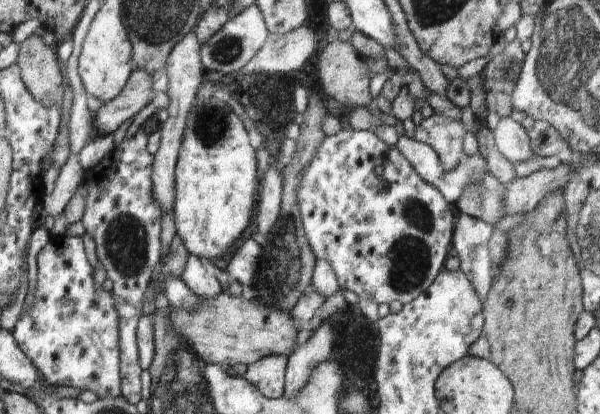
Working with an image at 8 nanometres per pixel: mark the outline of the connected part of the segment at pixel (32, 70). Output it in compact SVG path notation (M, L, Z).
M32 34L18 46L16 63L21 67L21 78L26 88L42 106L60 109L64 96L64 80L54 48L44 44L42 38L36 34Z

